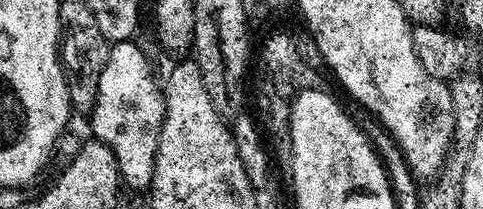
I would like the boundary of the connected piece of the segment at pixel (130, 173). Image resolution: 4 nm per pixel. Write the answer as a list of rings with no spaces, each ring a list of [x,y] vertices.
[[[130,40],[110,45],[103,76],[99,76],[97,107],[91,115],[92,137],[111,148],[124,185],[126,182],[137,190],[148,191],[153,184],[161,126],[165,123],[165,96],[159,82],[153,79],[148,56],[135,43]]]

